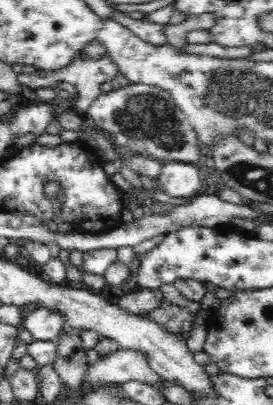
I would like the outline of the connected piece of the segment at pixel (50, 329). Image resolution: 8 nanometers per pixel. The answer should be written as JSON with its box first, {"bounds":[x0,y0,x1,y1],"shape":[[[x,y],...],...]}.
{"bounds":[21,306,65,341],"shape":[[[43,306],[26,314],[22,321],[21,328],[27,329],[35,341],[55,341],[65,329],[62,315]]]}

